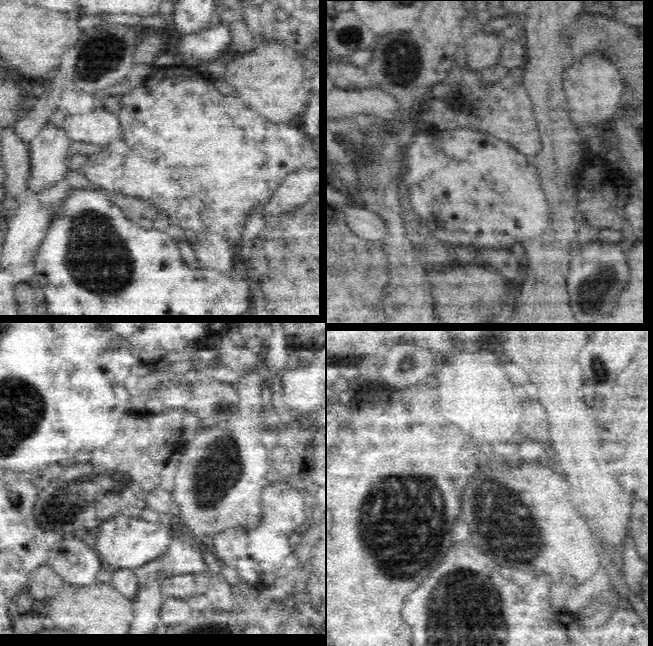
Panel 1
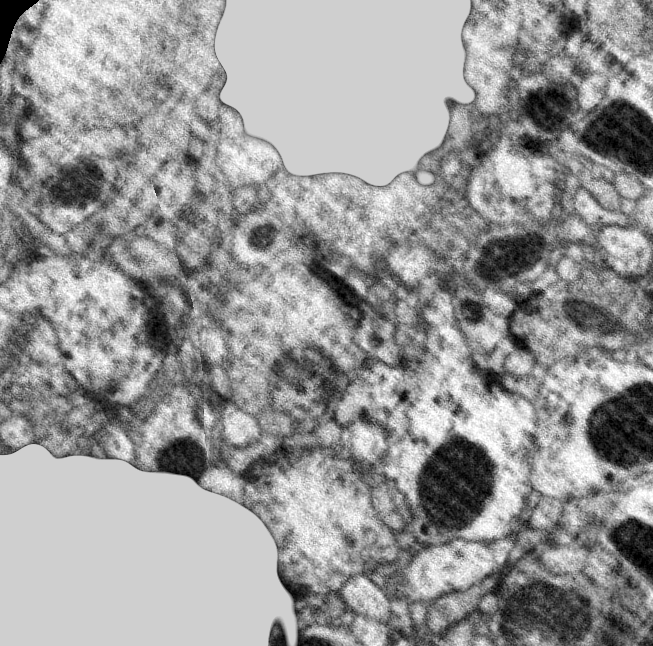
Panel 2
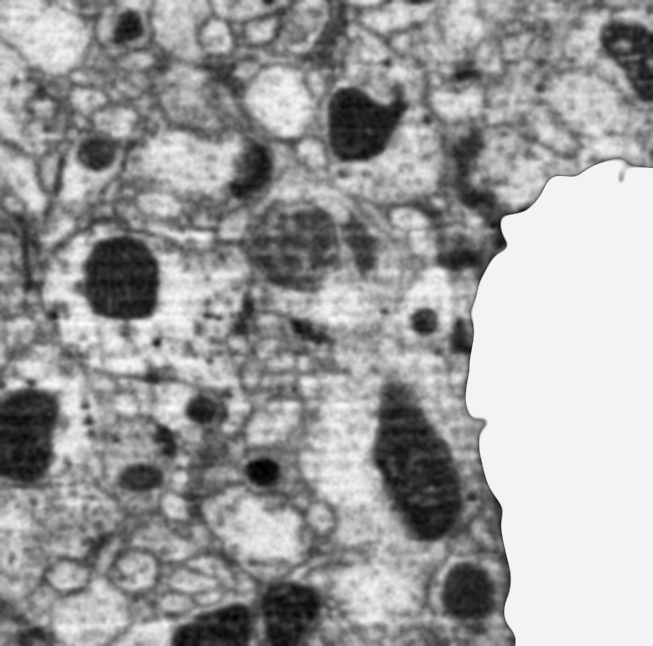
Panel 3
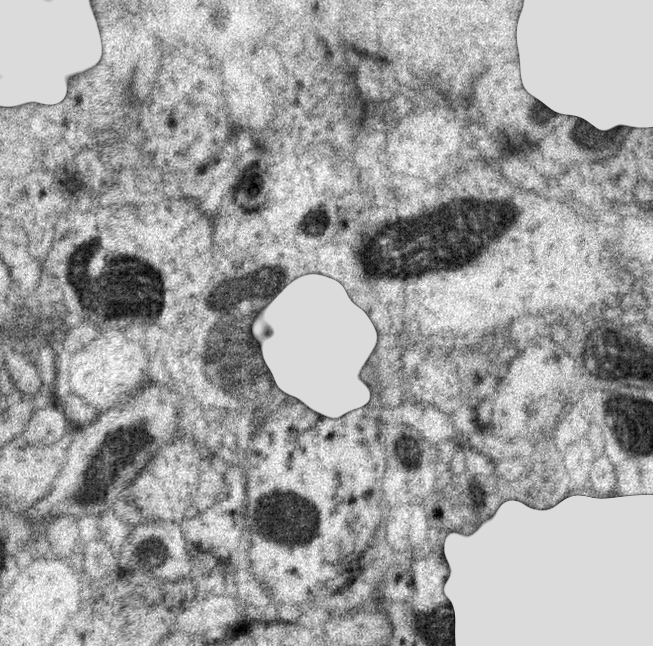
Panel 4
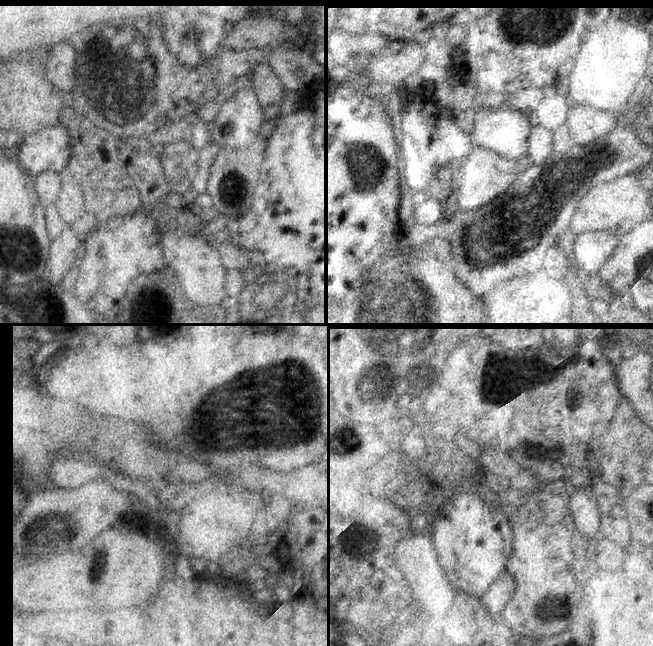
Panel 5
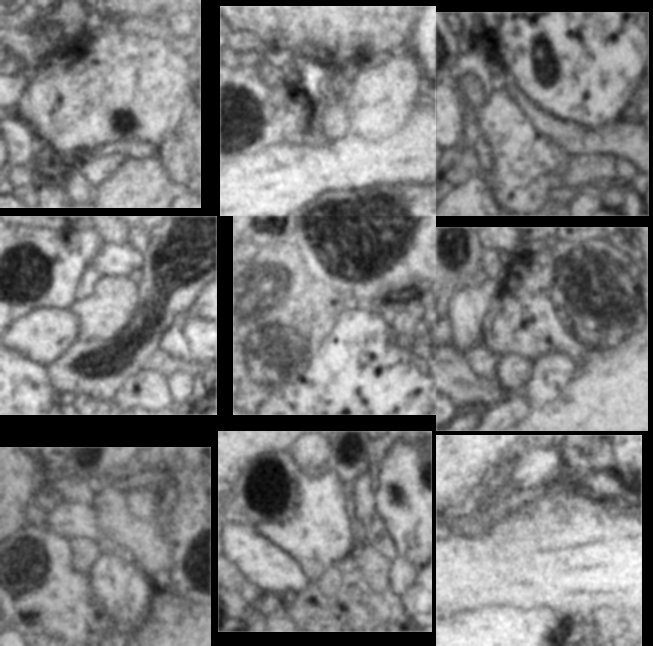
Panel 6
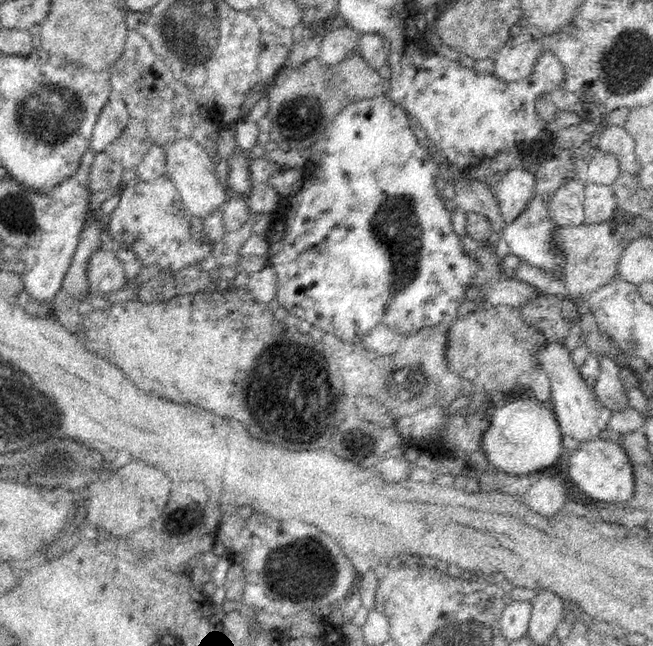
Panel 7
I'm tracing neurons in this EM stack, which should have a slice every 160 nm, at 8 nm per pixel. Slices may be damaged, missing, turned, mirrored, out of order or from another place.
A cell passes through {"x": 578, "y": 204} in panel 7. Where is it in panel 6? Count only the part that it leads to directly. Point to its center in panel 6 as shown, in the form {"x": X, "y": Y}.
{"x": 206, "y": 339}

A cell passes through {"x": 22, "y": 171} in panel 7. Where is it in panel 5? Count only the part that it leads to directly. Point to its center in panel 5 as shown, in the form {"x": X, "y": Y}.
{"x": 48, "y": 150}

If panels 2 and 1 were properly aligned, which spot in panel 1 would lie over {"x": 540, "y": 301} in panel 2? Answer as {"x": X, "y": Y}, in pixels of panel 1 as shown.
{"x": 165, "y": 455}

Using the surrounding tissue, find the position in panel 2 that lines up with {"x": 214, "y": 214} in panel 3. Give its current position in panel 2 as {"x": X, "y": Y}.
{"x": 340, "y": 464}

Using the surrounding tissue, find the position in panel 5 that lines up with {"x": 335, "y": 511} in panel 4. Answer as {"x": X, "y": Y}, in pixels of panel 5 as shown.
{"x": 310, "y": 150}

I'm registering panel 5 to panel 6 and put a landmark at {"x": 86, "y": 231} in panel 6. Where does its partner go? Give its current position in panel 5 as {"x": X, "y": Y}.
{"x": 591, "y": 290}

